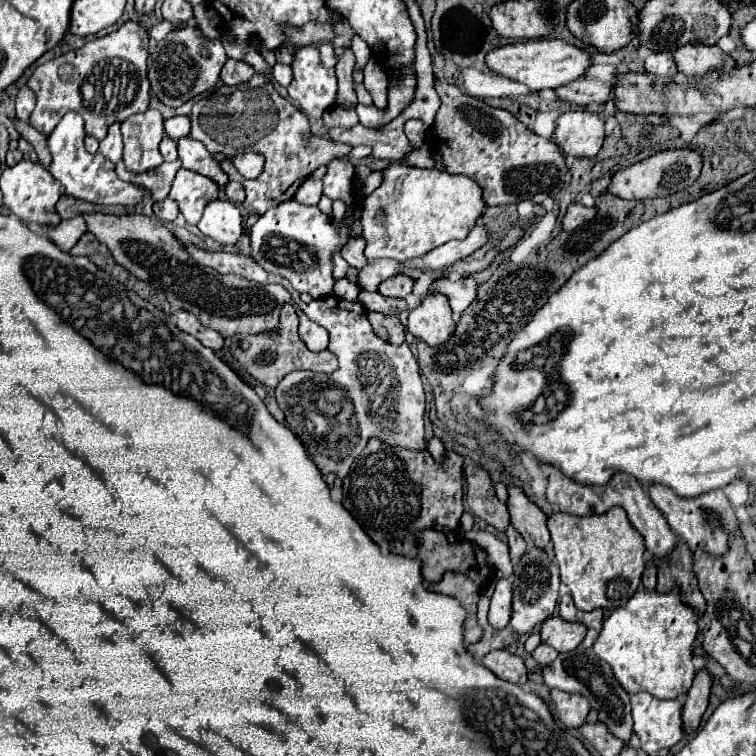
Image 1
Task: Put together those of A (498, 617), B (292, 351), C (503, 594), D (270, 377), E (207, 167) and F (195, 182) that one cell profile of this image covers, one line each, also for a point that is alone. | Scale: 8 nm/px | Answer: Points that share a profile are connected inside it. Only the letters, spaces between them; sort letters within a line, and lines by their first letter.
A C
B D
E
F

